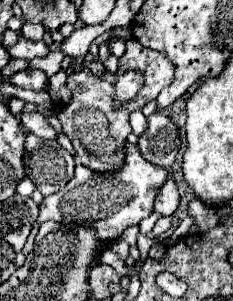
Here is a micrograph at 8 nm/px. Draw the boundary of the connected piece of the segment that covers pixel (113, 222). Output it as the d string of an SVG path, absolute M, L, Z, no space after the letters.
M126 142L124 150L126 150L128 160L120 172L102 172L100 174L100 172L94 172L94 170L78 164L74 178L60 192L42 200L40 216L34 222L34 228L32 228L28 242L22 250L24 254L32 252L32 244L34 244L34 238L38 234L38 228L46 220L78 222L78 224L84 224L84 226L98 230L96 236L102 242L112 242L112 240L120 238L120 234L128 226L138 226L138 222L142 218L152 214L154 198L156 198L160 186L164 184L164 180L168 180L170 172L168 172L168 168L148 164L148 160L144 160L144 156L140 156L140 148L136 144Z

